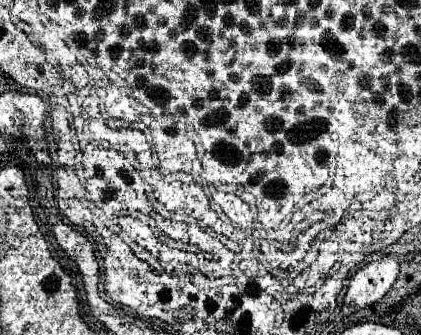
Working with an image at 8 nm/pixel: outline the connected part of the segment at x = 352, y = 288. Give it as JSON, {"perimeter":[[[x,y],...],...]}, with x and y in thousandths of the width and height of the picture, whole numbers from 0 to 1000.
{"perimeter":[[[917,764],[903,782],[879,782],[831,830],[817,901],[846,919],[884,913],[931,860],[941,824],[945,824],[945,782],[931,764]]]}

